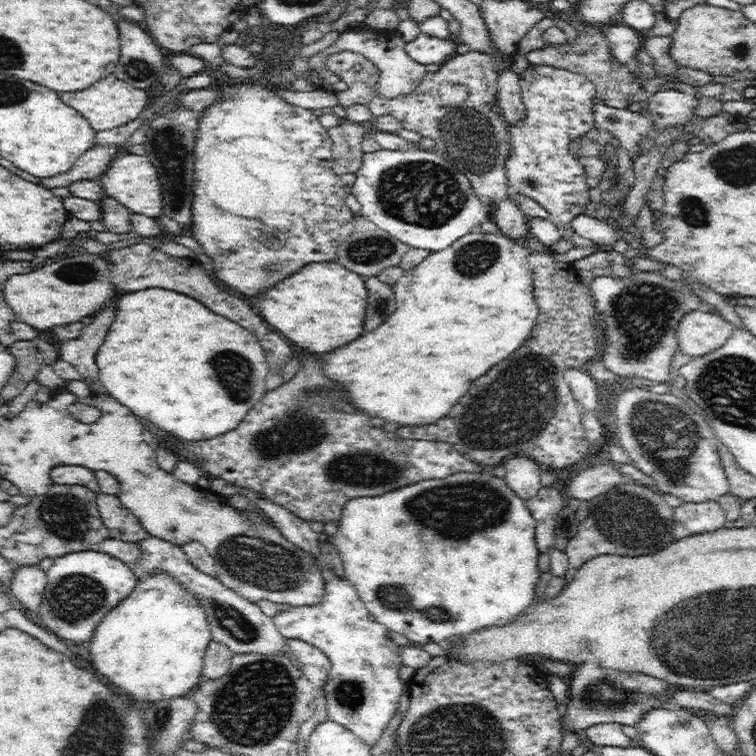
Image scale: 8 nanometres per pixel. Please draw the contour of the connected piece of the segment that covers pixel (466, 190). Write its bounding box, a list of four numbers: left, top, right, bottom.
[352,147,491,253]

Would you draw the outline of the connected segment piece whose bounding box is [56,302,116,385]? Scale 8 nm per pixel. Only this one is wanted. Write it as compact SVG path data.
M108 302L102 310L96 312L90 324L85 324L80 338L56 342L61 358L72 363L80 371L80 379L88 382L88 385L98 381L96 353L108 334L110 324L114 322L114 312L116 304Z

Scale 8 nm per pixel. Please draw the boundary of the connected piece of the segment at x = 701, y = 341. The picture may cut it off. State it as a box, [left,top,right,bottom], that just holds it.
[678,310,733,357]

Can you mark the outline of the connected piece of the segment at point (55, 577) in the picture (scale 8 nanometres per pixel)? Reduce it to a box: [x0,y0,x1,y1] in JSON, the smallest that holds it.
[38,549,139,643]

